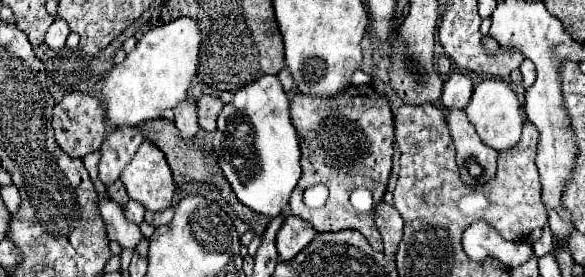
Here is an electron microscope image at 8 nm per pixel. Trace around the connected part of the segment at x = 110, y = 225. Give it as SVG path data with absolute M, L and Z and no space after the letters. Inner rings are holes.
M101 199L99 213L105 221L107 235L111 241L117 241L121 247L133 247L133 249L137 247L137 243L141 241L143 235L141 235L139 227L123 215L123 207L119 207L119 203L115 203L111 199Z

